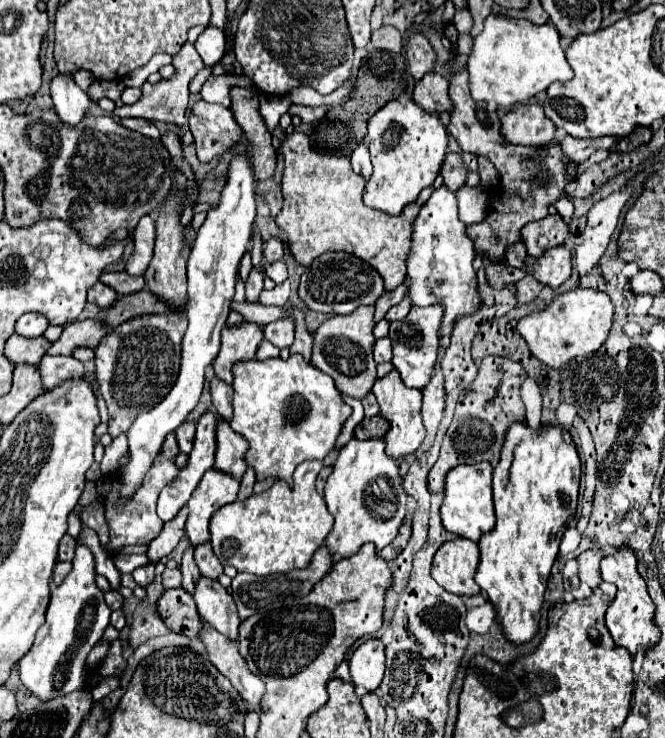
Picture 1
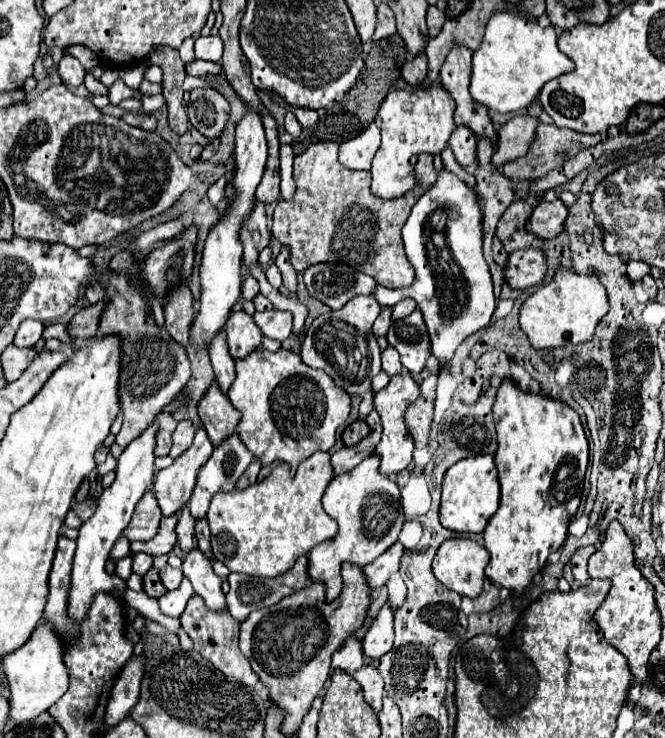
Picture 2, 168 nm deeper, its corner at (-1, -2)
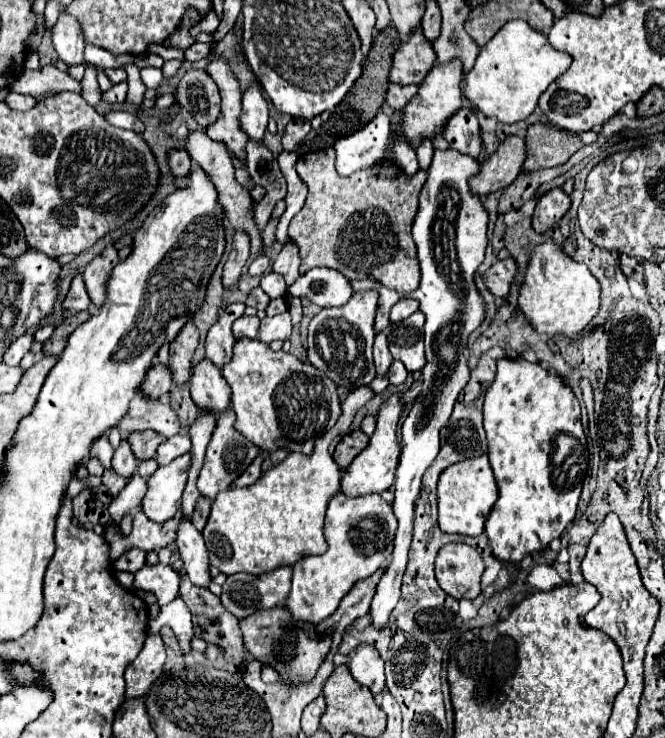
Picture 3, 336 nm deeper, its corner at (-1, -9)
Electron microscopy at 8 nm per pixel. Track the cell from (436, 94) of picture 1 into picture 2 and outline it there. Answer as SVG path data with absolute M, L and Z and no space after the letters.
M418 55L412 61L404 63L402 67L402 77L410 83L410 85L422 85L426 81L426 73L428 73L428 65L426 65L426 55Z

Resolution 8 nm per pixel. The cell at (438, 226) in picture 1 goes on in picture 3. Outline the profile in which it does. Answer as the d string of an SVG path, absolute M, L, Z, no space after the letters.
M446 148L446 150L434 150L434 160L428 168L428 178L424 182L424 188L420 190L420 210L418 216L414 220L412 226L412 236L418 248L418 260L420 260L421 280L419 287L408 294L398 294L390 288L380 286L378 282L372 280L351 280L351 286L354 291L368 290L374 288L380 292L380 300L378 300L378 312L376 312L376 320L374 320L374 330L382 332L388 328L390 324L390 308L394 306L394 302L398 302L402 296L404 298L416 298L419 304L419 311L425 316L425 323L423 326L424 332L424 346L426 355L426 366L422 370L422 392L418 394L418 398L414 400L404 426L402 426L402 450L400 450L400 462L396 468L396 484L394 484L394 516L398 520L398 530L396 530L396 538L394 538L394 552L392 552L392 560L390 564L384 568L382 578L378 582L376 588L376 596L372 600L370 606L370 616L372 622L378 628L384 628L388 622L388 616L392 612L392 608L396 606L398 598L400 598L400 586L402 586L402 576L408 564L408 548L412 542L412 526L414 526L414 502L418 498L420 492L420 480L424 470L434 462L434 458L438 456L440 450L440 428L448 422L454 402L460 394L460 390L466 386L468 378L470 378L470 368L466 366L466 358L464 358L464 348L466 348L466 340L468 336L480 326L480 322L484 320L484 300L478 294L476 286L474 286L474 272L478 270L478 266L484 260L484 250L486 250L486 224L488 224L488 214L482 206L482 200L474 194L470 194L470 186L468 186L468 178L472 174L476 174L480 170L480 164L476 158L468 156L468 154L460 154L458 150Z

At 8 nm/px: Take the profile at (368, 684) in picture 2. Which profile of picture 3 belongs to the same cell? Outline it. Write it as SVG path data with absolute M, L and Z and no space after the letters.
M360 644L358 648L354 648L348 666L352 676L360 684L366 684L372 690L372 694L378 694L384 688L384 662L372 644Z

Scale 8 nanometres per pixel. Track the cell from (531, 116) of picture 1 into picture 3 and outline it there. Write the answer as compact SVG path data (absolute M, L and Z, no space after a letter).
M508 136L498 150L482 164L480 172L470 178L470 188L478 196L488 196L506 188L522 172L526 144L520 136Z

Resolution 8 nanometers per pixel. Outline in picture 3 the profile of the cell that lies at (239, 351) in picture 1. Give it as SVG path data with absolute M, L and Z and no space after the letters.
M240 316L240 318L234 322L232 330L234 330L234 336L236 336L236 338L242 338L242 336L246 336L246 338L256 338L256 336L258 336L258 326L260 326L258 316Z

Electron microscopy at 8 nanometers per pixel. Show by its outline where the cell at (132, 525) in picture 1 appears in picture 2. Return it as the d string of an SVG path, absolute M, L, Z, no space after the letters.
M152 489L144 493L144 497L138 501L132 521L128 527L122 531L122 535L132 543L132 541L150 541L156 537L158 527L160 527L162 511L156 503L156 497L152 495Z

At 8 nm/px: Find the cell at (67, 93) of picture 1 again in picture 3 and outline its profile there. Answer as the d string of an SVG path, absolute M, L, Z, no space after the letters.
M66 8L60 10L60 18L52 28L52 42L58 56L68 64L82 64L84 62L84 34L76 18L72 18Z

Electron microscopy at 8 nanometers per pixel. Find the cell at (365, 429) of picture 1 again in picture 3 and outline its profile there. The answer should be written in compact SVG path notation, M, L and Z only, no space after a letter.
M354 430L354 432L348 432L336 446L334 450L334 460L336 464L340 466L340 470L346 470L350 466L350 462L368 446L368 436L360 430Z

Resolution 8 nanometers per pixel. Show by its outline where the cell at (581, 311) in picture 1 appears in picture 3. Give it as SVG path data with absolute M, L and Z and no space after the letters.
M548 240L528 250L528 268L520 284L518 304L538 332L548 336L578 334L600 308L600 284L586 264L572 260L560 244Z

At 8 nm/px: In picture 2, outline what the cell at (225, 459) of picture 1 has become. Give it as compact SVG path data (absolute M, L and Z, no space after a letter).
M216 383L210 385L208 393L200 401L198 415L214 447L218 447L224 439L228 439L228 435L234 435L236 425L240 421L240 413L232 407L230 399L220 393Z

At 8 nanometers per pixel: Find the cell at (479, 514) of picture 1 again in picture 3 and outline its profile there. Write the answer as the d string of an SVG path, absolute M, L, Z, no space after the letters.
M488 456L462 460L448 466L438 478L438 526L442 532L480 536L484 522L494 502L498 500L498 486L488 462Z

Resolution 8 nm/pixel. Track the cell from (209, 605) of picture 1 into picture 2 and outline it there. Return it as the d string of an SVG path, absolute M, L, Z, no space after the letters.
M196 549L184 557L184 575L192 581L194 593L200 595L210 611L226 611L226 595L222 593L222 579L212 571L212 563Z

